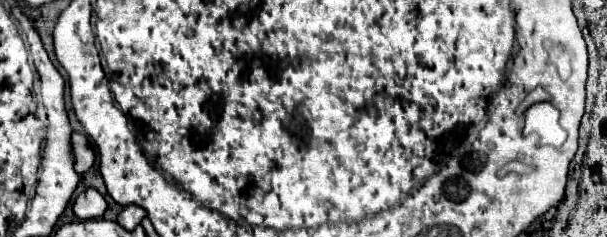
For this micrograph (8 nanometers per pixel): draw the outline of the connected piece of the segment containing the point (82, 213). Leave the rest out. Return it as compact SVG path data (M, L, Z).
M86 188L82 194L76 196L74 202L74 214L78 220L92 220L100 218L106 210L106 200L96 188Z

